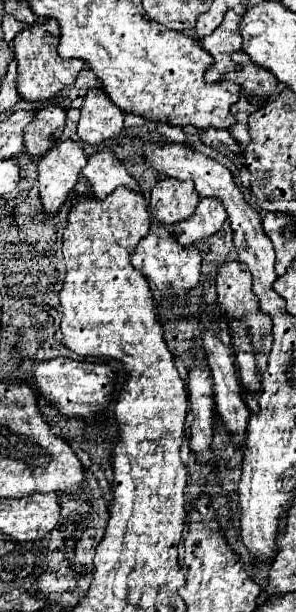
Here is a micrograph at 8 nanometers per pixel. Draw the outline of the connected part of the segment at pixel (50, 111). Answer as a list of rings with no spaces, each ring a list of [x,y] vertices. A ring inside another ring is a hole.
[[[53,103],[37,111],[35,119],[25,127],[25,149],[31,157],[47,153],[53,145],[53,135],[61,135],[65,127],[67,113],[61,105]]]

